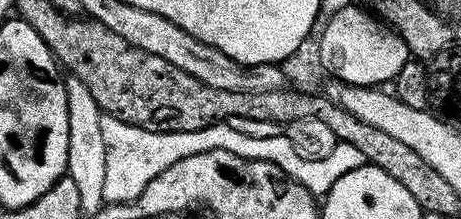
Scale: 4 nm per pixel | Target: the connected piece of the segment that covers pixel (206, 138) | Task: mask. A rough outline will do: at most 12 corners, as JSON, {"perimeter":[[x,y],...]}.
{"perimeter":[[106,115],[103,199],[132,201],[161,171],[210,149],[268,161],[300,183],[322,161],[284,134],[226,123],[154,133]]}

